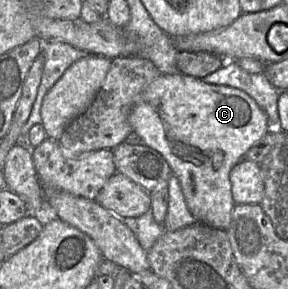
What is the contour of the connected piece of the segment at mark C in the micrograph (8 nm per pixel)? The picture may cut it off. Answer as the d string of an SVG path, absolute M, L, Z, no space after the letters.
M182 73L160 74L139 96L138 101L130 111L129 123L132 132L142 139L143 144L159 152L168 162L172 175L176 176L180 182L188 209L197 222L226 231L231 223L232 211L235 206L231 192L230 172L245 157L247 151L269 132L268 117L255 100L239 89L225 85L210 85L202 79Z

